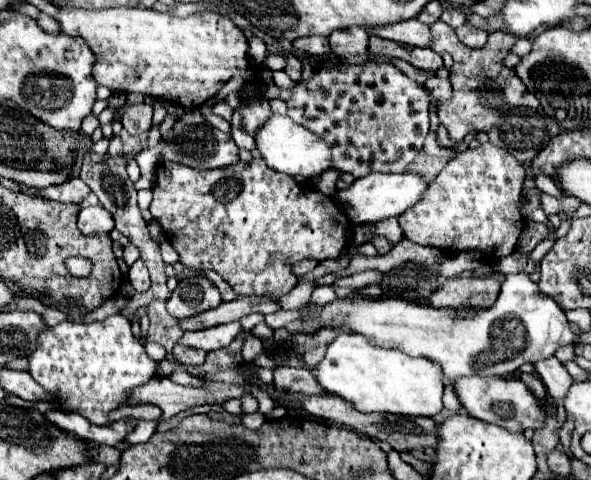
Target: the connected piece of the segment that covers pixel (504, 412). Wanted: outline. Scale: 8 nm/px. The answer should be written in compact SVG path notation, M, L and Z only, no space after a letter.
M462 376L450 380L448 384L454 388L460 404L468 410L472 418L498 424L514 432L524 432L526 428L540 428L544 422L544 412L540 408L540 402L520 380L498 378L498 376L470 376L470 378Z

